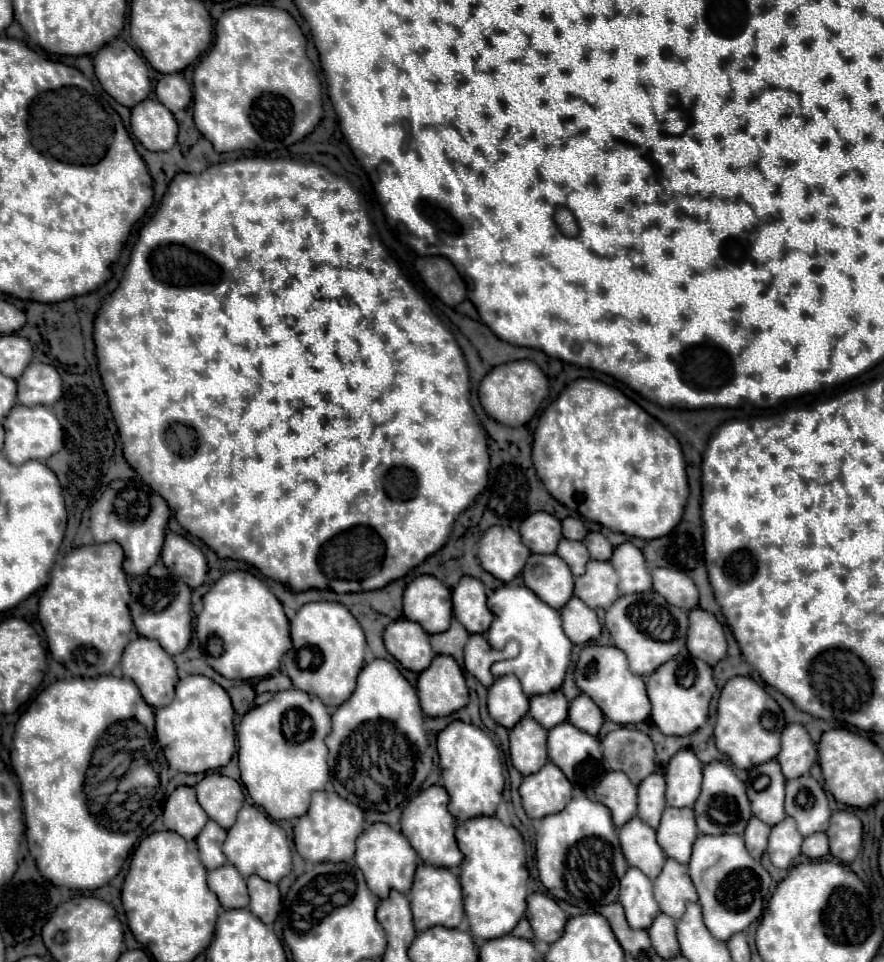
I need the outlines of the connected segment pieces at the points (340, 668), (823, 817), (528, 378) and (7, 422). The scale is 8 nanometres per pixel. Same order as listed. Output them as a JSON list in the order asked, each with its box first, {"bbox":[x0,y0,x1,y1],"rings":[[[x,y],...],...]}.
[{"bbox":[283,603,365,707],"rings":[[[307,603],[303,605],[295,619],[291,621],[291,639],[293,649],[283,657],[283,667],[291,677],[297,689],[319,697],[327,707],[339,707],[357,685],[357,675],[363,669],[363,653],[365,653],[365,633],[359,621],[349,613],[349,609],[341,603]]]},{"bbox":[785,775,831,837],"rings":[[[811,775],[787,781],[785,811],[797,821],[803,837],[827,831],[829,827],[831,809],[827,803],[827,795]]]},{"bbox":[479,361,549,427],"rings":[[[511,361],[491,369],[479,385],[479,401],[483,409],[499,423],[509,427],[525,425],[539,409],[541,401],[549,395],[549,381],[533,361]]]},{"bbox":[3,405,63,465],"rings":[[[15,405],[15,409],[11,409],[11,413],[3,419],[3,427],[5,427],[3,455],[13,465],[23,465],[23,461],[31,461],[31,459],[45,461],[51,455],[55,455],[63,445],[61,423],[57,421],[55,413],[45,405],[35,405],[35,407]]]}]

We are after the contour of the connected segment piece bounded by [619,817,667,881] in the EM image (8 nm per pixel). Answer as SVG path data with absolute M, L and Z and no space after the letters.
M633 817L627 825L619 829L619 839L627 863L631 867L643 869L643 873L647 873L647 877L651 877L653 881L661 873L667 859L655 839L655 831L647 823L639 821L639 817Z

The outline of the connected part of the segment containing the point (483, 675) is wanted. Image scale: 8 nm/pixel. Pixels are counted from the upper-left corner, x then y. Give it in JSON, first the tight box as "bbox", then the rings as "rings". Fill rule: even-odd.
{"bbox":[464,635,503,687],"rings":[[[471,635],[469,637],[464,648],[464,670],[471,673],[485,687],[491,687],[491,683],[495,681],[495,677],[491,675],[491,665],[501,659],[503,659],[503,653],[495,651],[487,643],[485,635]]]}

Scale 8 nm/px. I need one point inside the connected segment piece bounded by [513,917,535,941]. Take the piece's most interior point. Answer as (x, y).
(523, 929)

